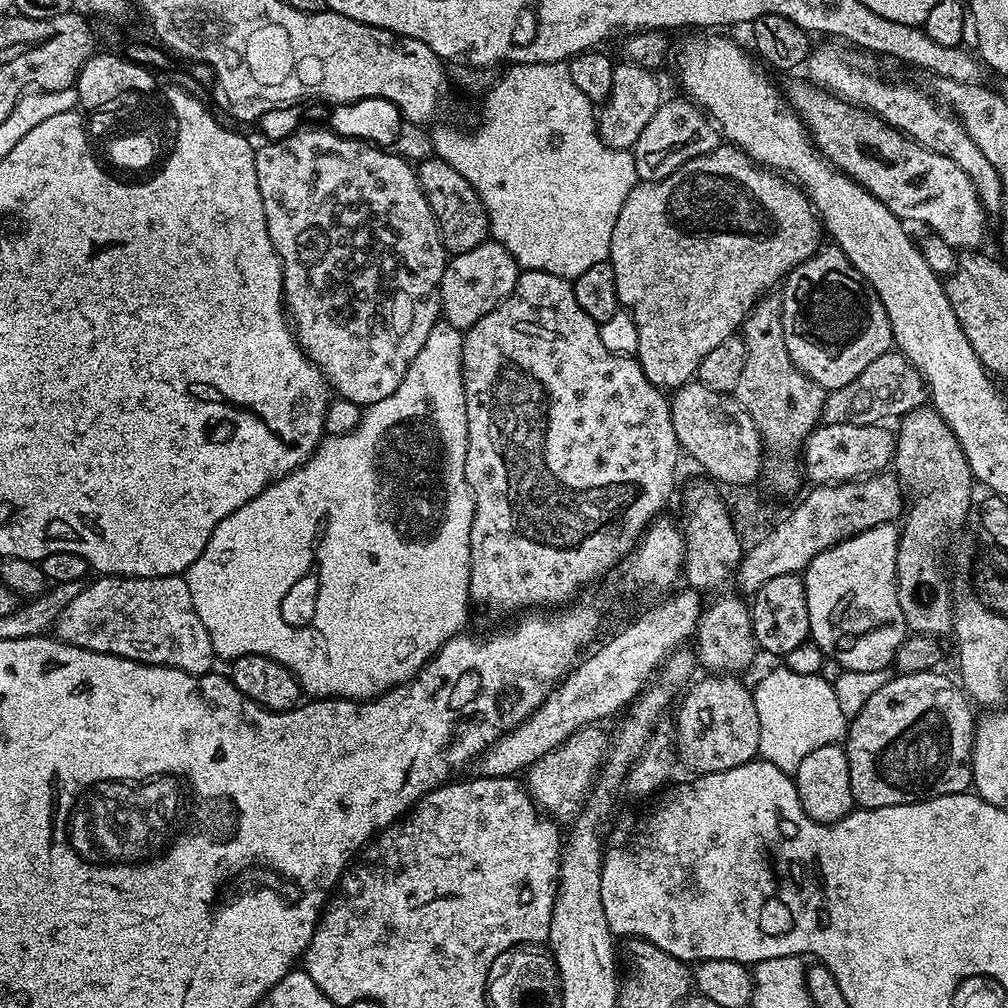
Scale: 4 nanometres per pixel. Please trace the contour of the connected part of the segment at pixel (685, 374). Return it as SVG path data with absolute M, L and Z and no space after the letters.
M717 146L713 152L695 156L687 160L682 166L674 170L661 180L646 180L636 183L630 190L626 202L622 202L622 214L618 214L618 222L614 222L614 234L610 238L610 250L607 263L614 270L614 282L618 290L621 309L632 315L632 324L636 327L636 352L635 359L639 360L646 378L652 385L661 390L675 390L683 384L689 383L695 377L698 366L714 346L726 342L726 338L737 335L738 329L743 325L757 300L765 294L771 293L772 288L781 283L784 277L799 266L803 260L811 256L821 247L822 225L812 201L804 189L796 187L790 180L772 171L771 168L762 168L756 161L750 159L740 148L731 146Z

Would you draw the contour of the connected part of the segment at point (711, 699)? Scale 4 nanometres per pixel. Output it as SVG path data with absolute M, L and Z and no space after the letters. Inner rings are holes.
M732 674L705 676L705 680L697 679L683 693L684 701L676 712L674 748L679 759L681 756L685 766L693 768L696 774L742 766L757 759L759 750L759 722L753 689Z

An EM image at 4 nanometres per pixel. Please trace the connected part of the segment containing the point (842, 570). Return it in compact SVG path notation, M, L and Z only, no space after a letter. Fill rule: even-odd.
M895 523L876 525L843 539L810 562L802 573L806 592L806 610L810 614L810 639L829 661L837 660L841 669L850 672L883 672L896 659L898 646L910 629L898 606L896 589L896 555L900 549L900 533Z

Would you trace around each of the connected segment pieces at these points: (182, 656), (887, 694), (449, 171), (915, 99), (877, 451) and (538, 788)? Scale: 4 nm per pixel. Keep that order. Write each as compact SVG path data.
M101 575L62 610L54 625L54 636L79 648L121 656L139 664L161 664L163 668L177 668L195 676L207 676L213 671L210 634L194 610L183 575Z
M939 670L919 672L918 674L896 674L878 690L878 694L870 697L870 702L862 706L862 710L856 716L851 717L847 725L846 751L848 753L848 765L850 766L850 790L853 801L860 808L885 808L895 804L918 804L922 800L933 800L939 796L949 796L966 792L972 788L972 737L974 735L974 711L963 687L955 679L943 676Z
M439 158L422 160L416 168L416 177L440 228L445 253L452 256L466 254L466 250L474 250L474 246L489 239L490 229L484 204L478 198L474 186L470 186L470 182L466 182L466 178L462 178L462 174L454 170L454 166Z
M836 42L820 43L813 47L808 54L808 60L802 65L803 71L808 71L807 79L811 83L818 88L833 92L839 100L872 113L891 128L897 128L914 142L921 144L926 150L942 154L950 158L950 162L962 166L962 170L966 170L966 174L974 182L980 203L985 209L989 213L999 210L1000 203L1005 197L1002 194L1002 182L998 178L998 170L990 166L986 154L982 154L982 150L974 146L970 134L966 134L959 120L947 107L941 106L927 91L924 93L922 89L915 88L912 84L895 84L894 81L887 80L871 61L873 59L869 53L851 46L841 46Z
M821 423L816 431L804 439L802 449L802 472L812 479L813 485L841 484L844 481L857 481L883 473L893 463L896 454L896 438L893 429L880 424L872 425L834 425Z
M603 727L580 728L573 736L566 738L566 742L562 742L557 748L550 750L550 754L538 758L538 762L534 762L527 768L526 791L528 795L532 797L537 809L543 810L557 822L571 822L580 815L580 809L584 801L587 800L588 793L606 759L606 753L610 748L610 736L609 733L604 733L600 728Z

